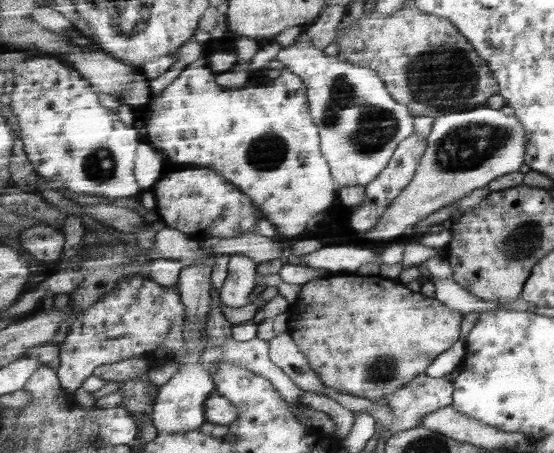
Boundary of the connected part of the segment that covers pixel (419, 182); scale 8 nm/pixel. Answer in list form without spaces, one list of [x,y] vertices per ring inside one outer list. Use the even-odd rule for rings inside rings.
[[[486,106],[440,115],[435,119],[427,141],[429,145],[416,177],[382,215],[376,229],[364,238],[395,242],[408,233],[412,234],[416,224],[429,214],[442,213],[446,206],[462,200],[474,190],[488,187],[506,174],[518,172],[526,165],[524,159],[529,138],[523,122],[515,114],[504,114],[500,109]]]

